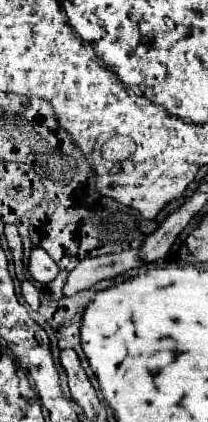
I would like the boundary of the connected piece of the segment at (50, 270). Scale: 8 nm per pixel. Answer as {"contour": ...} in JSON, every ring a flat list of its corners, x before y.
{"contour":[[33,248,31,250,31,256,29,256,29,274,35,282,41,282,41,284,47,284,51,282,55,276,57,276,59,268,57,264,53,262,53,258,49,258,49,254,43,250,43,248]]}

